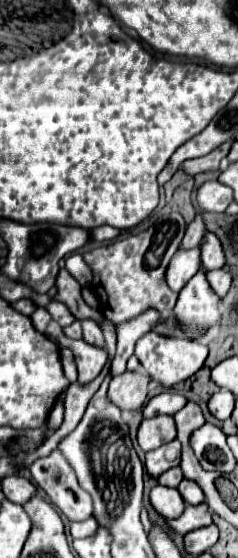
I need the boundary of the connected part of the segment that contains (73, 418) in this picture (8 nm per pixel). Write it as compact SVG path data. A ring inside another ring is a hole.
M107 361L103 370L93 380L93 384L89 386L81 386L81 384L71 384L69 386L69 392L67 392L67 396L65 396L65 418L63 418L63 424L43 442L43 446L39 446L37 450L33 450L33 452L29 452L27 456L25 456L25 460L21 462L21 468L29 468L29 464L33 464L33 460L37 458L41 458L41 456L47 456L49 452L53 452L53 448L57 448L57 444L59 444L59 440L65 436L65 434L69 434L77 424L79 424L79 420L81 420L81 416L85 414L85 408L87 408L87 404L89 404L89 400L91 400L91 396L96 393L96 391L101 386L105 376L110 371L111 361Z

